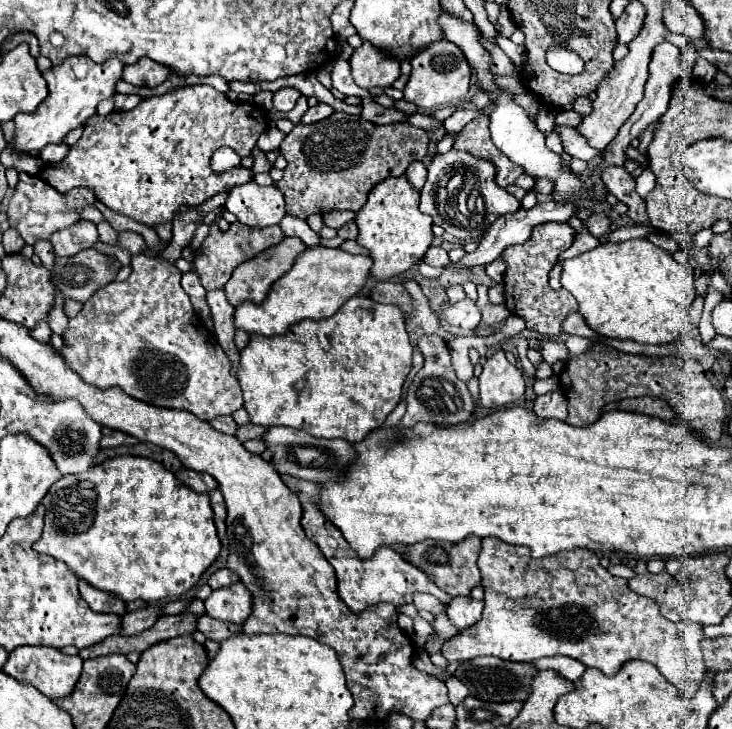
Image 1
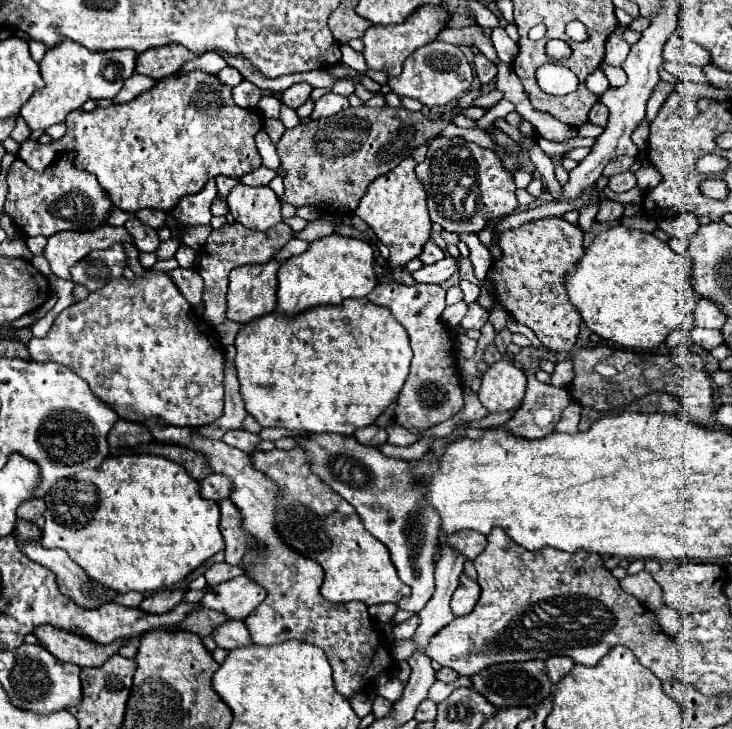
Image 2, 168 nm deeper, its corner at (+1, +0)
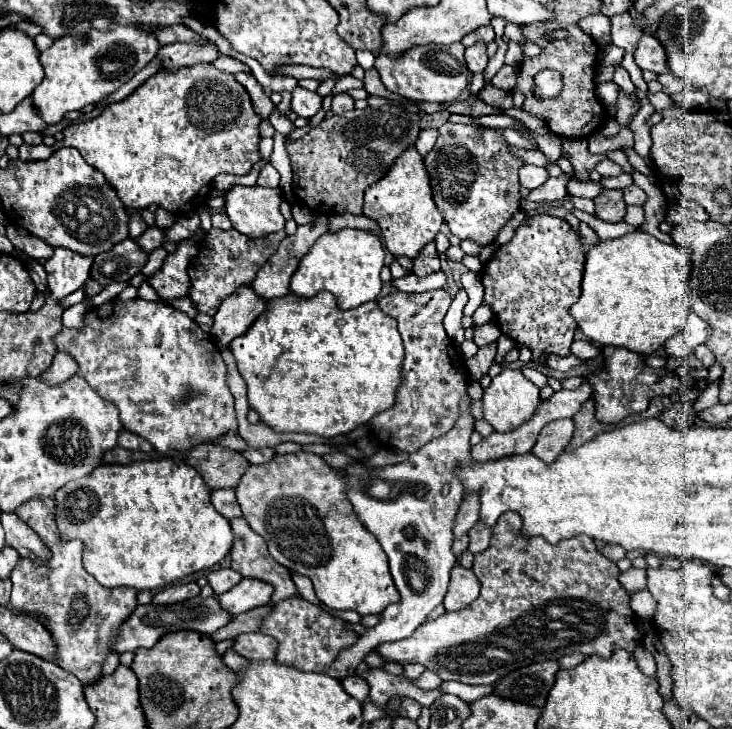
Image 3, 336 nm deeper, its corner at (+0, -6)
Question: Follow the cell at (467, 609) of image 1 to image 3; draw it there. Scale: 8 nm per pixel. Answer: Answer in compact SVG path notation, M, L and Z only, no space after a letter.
M455 566L451 570L449 590L443 600L445 610L457 612L457 610L467 608L475 600L475 596L479 596L479 588L481 588L481 584L479 584L477 576L473 574L473 570L467 570L463 566Z

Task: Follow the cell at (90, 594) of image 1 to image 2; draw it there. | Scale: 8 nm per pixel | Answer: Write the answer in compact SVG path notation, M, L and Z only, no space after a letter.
M26 540L20 542L20 550L32 560L38 562L40 566L46 566L48 570L54 572L58 590L72 598L78 606L82 608L98 608L100 600L94 598L92 594L84 594L84 588L90 588L90 582L86 578L86 572L74 564L74 560L64 552L64 550L48 550L40 544L40 540Z

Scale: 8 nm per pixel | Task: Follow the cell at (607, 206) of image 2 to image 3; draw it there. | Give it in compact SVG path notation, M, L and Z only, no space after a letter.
M603 190L595 202L595 216L605 222L621 222L625 216L625 202L621 190Z

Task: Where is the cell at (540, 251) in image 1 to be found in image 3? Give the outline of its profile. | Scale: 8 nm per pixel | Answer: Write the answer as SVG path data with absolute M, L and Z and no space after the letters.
M537 214L529 218L529 224L519 226L515 230L515 236L507 244L499 246L497 254L481 270L481 282L485 286L483 304L487 304L493 310L497 326L505 336L517 340L517 344L529 346L535 364L541 364L541 358L547 354L559 354L559 356L571 354L569 348L573 344L577 324L571 318L569 308L581 296L583 266L585 266L585 250L579 234L561 218Z

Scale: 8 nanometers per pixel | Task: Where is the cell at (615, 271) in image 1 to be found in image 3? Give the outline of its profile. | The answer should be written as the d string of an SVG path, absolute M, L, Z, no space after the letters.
M631 232L621 238L603 240L595 244L587 252L583 282L581 282L581 298L569 308L569 314L575 318L579 330L599 346L617 346L627 348L637 354L653 354L659 350L673 334L677 334L687 314L691 314L691 274L689 276L691 252L687 248L675 244L663 244L655 236L647 232Z

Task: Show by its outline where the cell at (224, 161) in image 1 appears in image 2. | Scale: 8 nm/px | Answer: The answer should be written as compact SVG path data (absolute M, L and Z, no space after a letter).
M208 180L204 190L192 196L184 196L178 206L172 210L174 218L180 222L180 232L178 238L182 236L182 230L186 226L196 226L196 224L210 224L210 204L216 198L218 190L216 190L216 182Z

